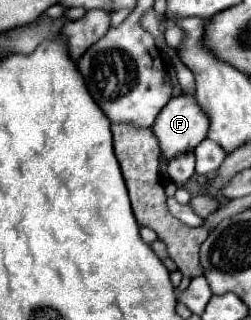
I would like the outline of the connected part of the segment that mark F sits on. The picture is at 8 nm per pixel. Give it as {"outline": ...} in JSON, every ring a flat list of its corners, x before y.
{"outline":[[182,92,180,96,170,98,152,126,160,142,162,158,172,160,184,150,194,150,206,138,208,124,210,120,196,102,194,94]]}

